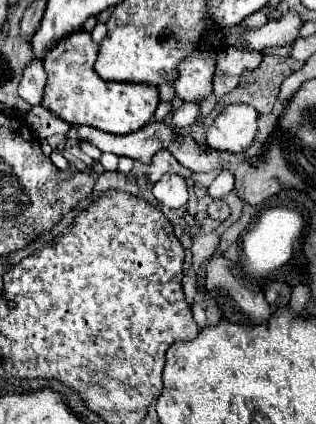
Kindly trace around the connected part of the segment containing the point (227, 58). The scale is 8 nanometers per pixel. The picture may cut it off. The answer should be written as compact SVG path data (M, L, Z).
M223 47L221 53L217 53L217 69L223 75L241 75L243 69L257 67L263 61L263 53L245 53L235 47Z

